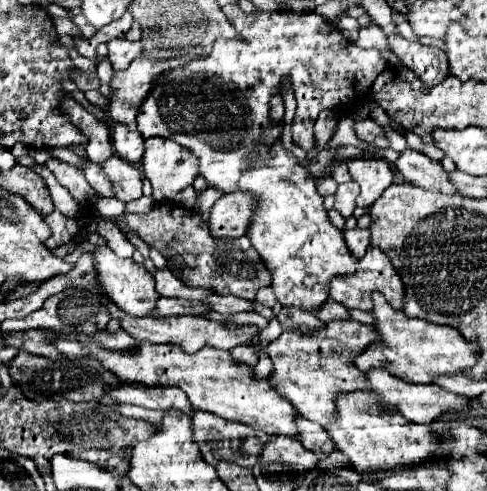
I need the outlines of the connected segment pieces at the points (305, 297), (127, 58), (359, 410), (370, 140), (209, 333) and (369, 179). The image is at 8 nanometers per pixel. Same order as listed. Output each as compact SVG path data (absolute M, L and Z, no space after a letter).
M227 4L223 8L237 38L227 40L219 36L211 54L205 58L191 60L187 66L177 66L161 76L161 90L155 90L155 100L151 104L141 104L137 114L137 128L143 138L159 136L181 144L191 150L199 160L199 172L207 180L209 188L223 194L229 192L249 192L255 198L253 220L247 228L247 238L261 256L265 268L271 272L271 288L283 306L297 306L303 310L317 310L329 298L329 280L337 274L347 274L357 270L357 258L349 256L345 240L339 228L329 222L327 210L323 208L323 198L315 190L315 180L309 176L297 158L283 148L281 140L265 144L261 140L263 132L277 126L271 120L271 98L283 92L281 78L291 78L291 88L297 98L297 114L293 118L293 141L302 149L311 151L315 147L314 124L321 110L339 108L355 98L369 92L369 84L387 68L379 50L363 50L355 46L337 30L335 24L323 20L315 12L251 12L245 14L237 4Z
M117 38L107 43L108 59L113 64L113 70L125 70L133 58L143 54L143 42L129 42L125 38Z
M339 392L335 398L337 416L327 426L327 434L333 438L335 446L351 460L351 468L357 472L363 470L387 470L395 466L419 464L423 460L439 458L435 450L435 436L429 426L409 422L395 412L383 412L377 406L377 396L373 392Z
M363 118L363 120L357 120L355 124L355 134L359 140L367 142L367 144L373 144L377 148L387 148L387 140L385 140L385 134L383 130L371 120L371 118Z
M103 300L109 306L109 312L113 318L121 320L123 330L127 330L135 340L149 340L149 342L169 342L169 344L177 344L181 348L185 348L185 352L197 352L197 348L205 348L205 346L215 346L221 350L231 350L233 346L245 344L245 340L249 340L249 336L253 336L253 332L257 332L257 326L245 326L241 328L241 332L225 332L225 328L221 328L221 324L199 318L199 316L171 316L171 318L131 318L129 314L121 312L119 308L113 308L107 300Z
M353 158L347 160L351 178L361 186L361 194L357 196L359 208L369 208L381 192L393 184L393 172L389 164L381 158Z

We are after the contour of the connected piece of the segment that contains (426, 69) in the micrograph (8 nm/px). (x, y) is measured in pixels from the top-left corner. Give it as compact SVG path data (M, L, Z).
M401 34L387 36L391 50L399 60L417 74L425 84L433 86L449 76L447 72L447 54L435 46L421 46L419 42L409 42Z

